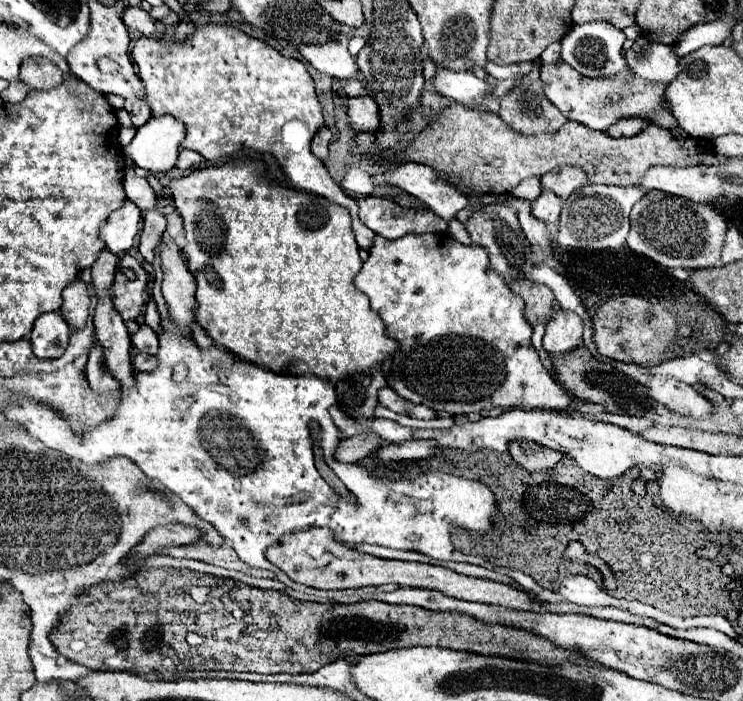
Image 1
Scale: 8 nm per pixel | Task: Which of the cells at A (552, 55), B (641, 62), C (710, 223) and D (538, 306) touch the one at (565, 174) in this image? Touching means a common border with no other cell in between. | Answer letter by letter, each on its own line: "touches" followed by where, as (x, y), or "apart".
A: apart
B: apart
C: apart
D: apart

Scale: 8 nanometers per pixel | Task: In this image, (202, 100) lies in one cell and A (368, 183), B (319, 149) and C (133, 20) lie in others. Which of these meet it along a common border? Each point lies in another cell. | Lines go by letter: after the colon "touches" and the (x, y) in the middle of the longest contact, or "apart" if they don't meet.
A: touches (345, 192)
B: touches (311, 149)
C: touches (147, 36)

